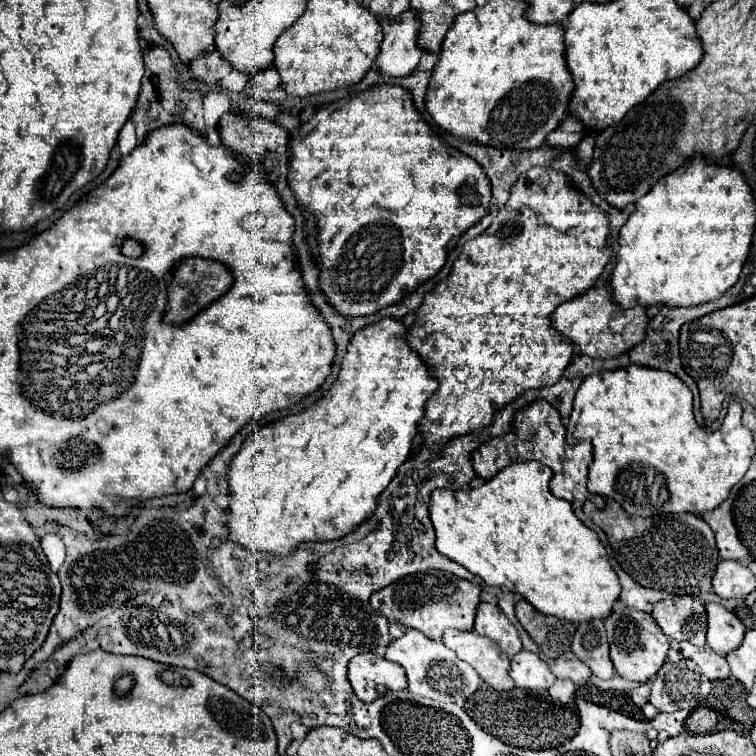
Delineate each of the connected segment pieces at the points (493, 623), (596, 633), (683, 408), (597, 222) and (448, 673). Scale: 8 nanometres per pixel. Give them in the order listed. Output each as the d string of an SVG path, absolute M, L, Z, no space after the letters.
M481 602L477 606L475 626L473 630L481 636L491 638L509 658L513 658L521 650L521 638L515 626L507 620L507 616L501 612L499 606Z
M587 620L577 626L571 650L585 662L591 672L603 680L613 678L615 668L609 658L609 644L603 628L603 620Z
M629 364L625 368L591 374L581 382L567 424L567 442L577 444L591 440L593 462L589 464L587 488L589 492L617 500L627 514L655 516L669 512L691 512L699 516L717 508L751 464L755 444L751 430L741 424L741 412L741 404L731 400L723 426L710 432L695 422L693 394L679 376L639 364Z
M533 166L519 176L499 216L485 232L463 244L449 276L425 294L409 328L407 342L439 380L439 388L427 400L425 416L419 422L425 446L437 450L453 436L481 430L491 424L495 410L511 402L519 392L551 386L561 378L571 362L575 344L553 328L551 314L559 304L583 294L597 282L613 256L609 234L607 212L579 188L573 188L563 172Z
M407 628L407 632L401 638L393 640L387 646L385 658L405 668L409 690L417 696L431 698L431 700L439 700L443 696L451 700L468 700L469 696L481 686L477 672L467 662L459 660L457 654L449 650L441 640L429 640L419 630Z

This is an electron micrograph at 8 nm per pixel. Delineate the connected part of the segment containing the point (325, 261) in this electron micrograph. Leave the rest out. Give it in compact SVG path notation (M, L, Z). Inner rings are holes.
M375 84L375 86L367 88L365 92L357 92L355 96L341 98L341 100L335 100L335 102L329 102L329 104L317 108L317 112L307 122L303 122L299 126L299 130L291 136L289 146L291 146L291 164L289 164L289 178L287 178L289 186L297 198L297 204L301 208L313 212L319 222L317 240L319 240L319 250L321 250L321 274L319 274L321 290L325 292L329 302L343 316L373 314L387 304L403 300L421 282L433 278L441 270L441 266L447 260L449 250L455 246L449 242L453 238L459 238L469 226L477 224L489 212L491 192L489 192L489 178L485 176L483 168L473 158L465 156L457 148L451 148L423 120L423 116L417 112L417 108L413 108L413 100L409 100L409 92L405 92L405 88L401 88L397 84Z

